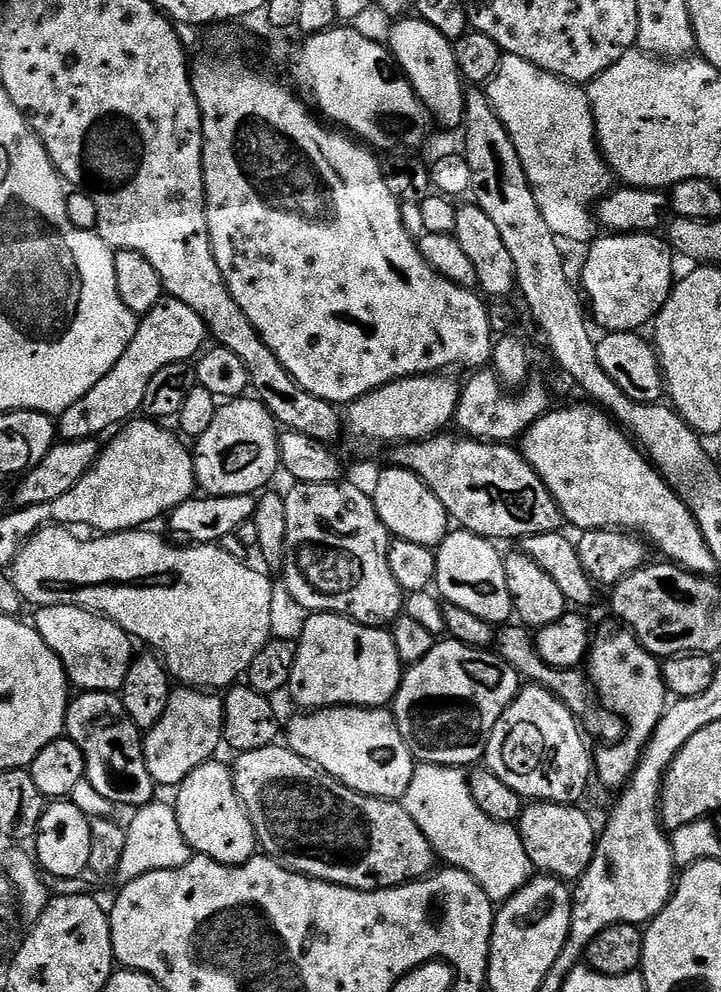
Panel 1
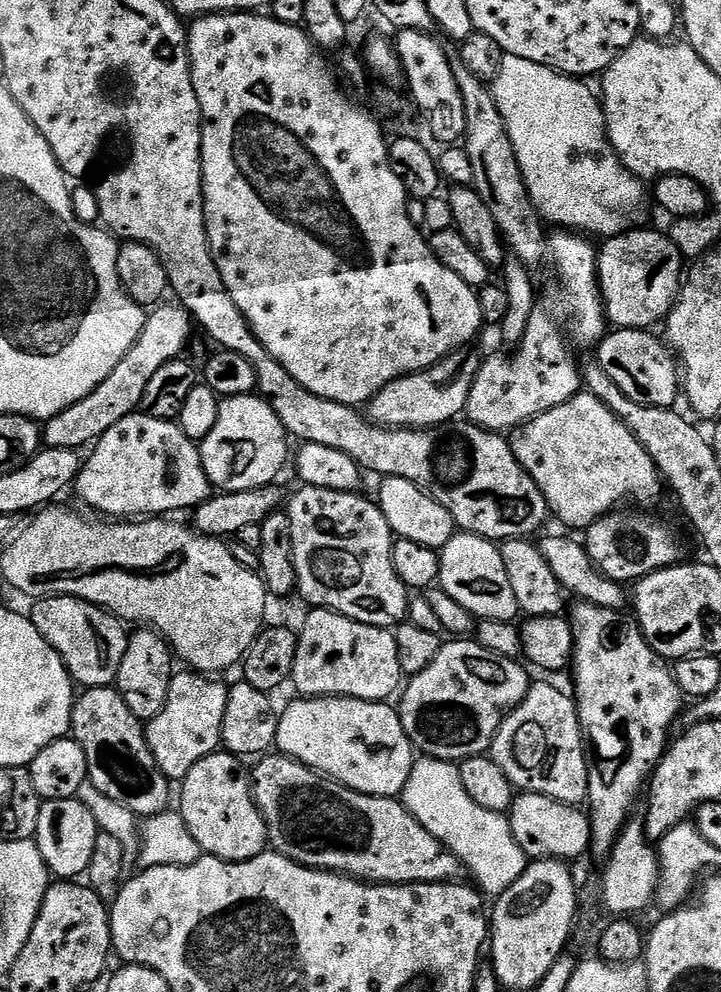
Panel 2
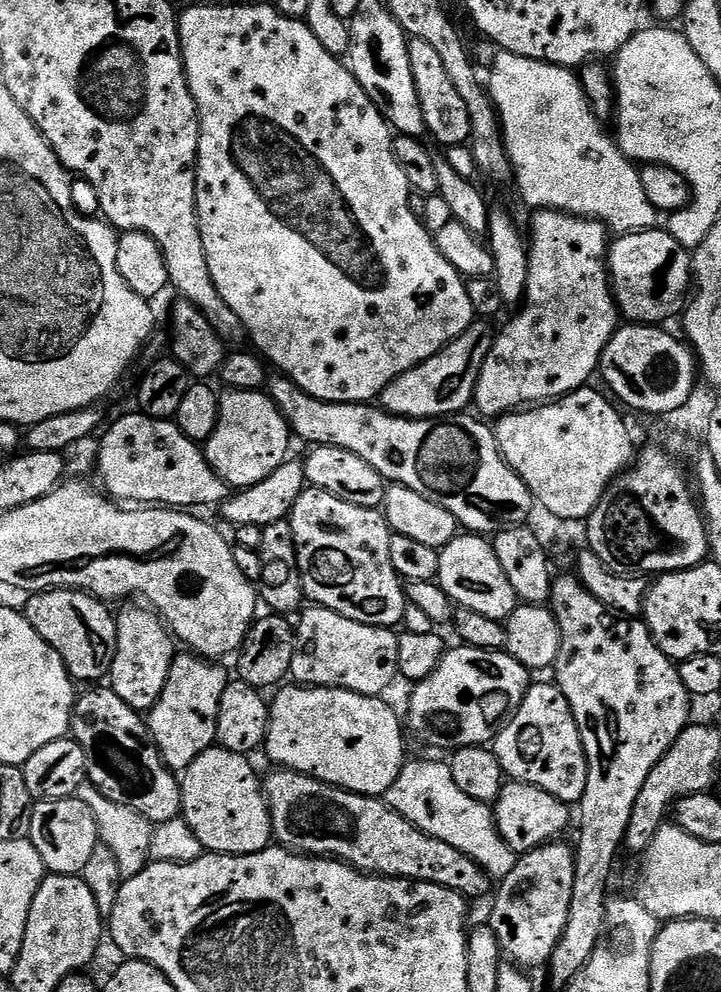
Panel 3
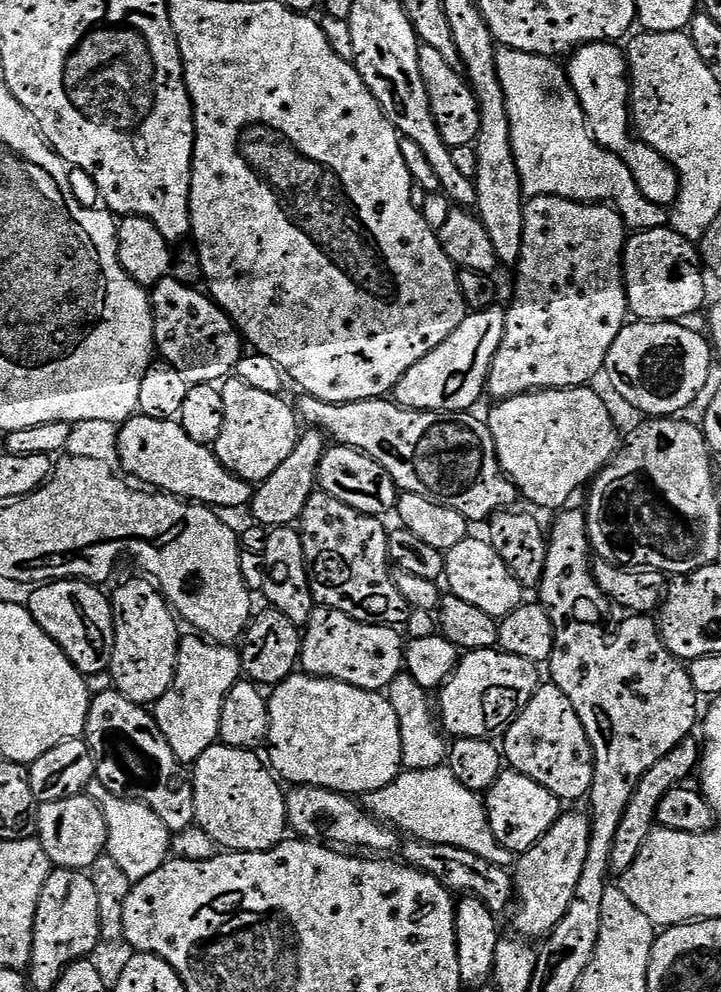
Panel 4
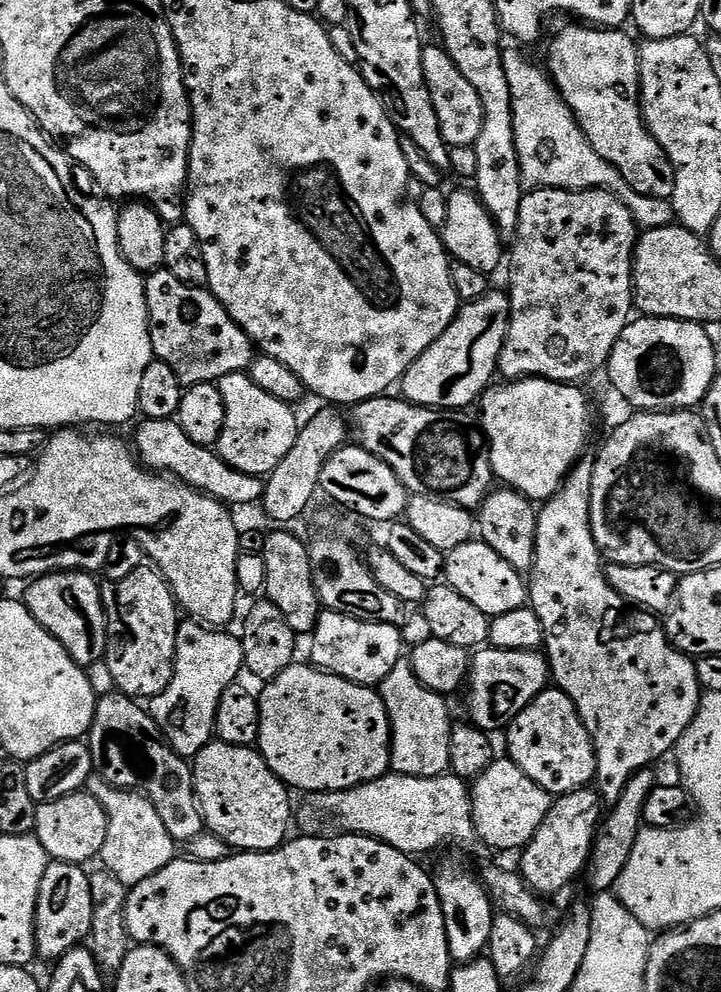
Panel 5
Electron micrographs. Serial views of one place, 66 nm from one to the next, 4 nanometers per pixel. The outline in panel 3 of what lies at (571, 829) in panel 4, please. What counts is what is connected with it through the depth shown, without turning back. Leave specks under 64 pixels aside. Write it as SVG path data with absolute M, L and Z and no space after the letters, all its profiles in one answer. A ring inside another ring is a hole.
M549 842L532 852L523 853L517 859L514 870L510 870L510 874L506 874L499 881L494 892L496 901L492 904L491 930L498 938L501 953L521 970L531 970L530 968L536 968L539 964L540 967L547 965L554 946L558 946L562 938L562 930L566 930L570 914L570 894L574 894L576 854L571 843L560 843L564 842Z

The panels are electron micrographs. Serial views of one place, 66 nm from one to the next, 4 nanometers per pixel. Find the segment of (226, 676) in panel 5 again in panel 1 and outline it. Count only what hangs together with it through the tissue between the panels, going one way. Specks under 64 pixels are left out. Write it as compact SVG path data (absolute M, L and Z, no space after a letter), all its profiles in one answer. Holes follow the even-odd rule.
M180 686L169 695L166 714L150 729L147 729L144 741L144 757L146 768L150 770L150 778L161 788L175 789L198 766L208 763L217 755L216 747L221 747L224 739L224 701L219 695L209 694L207 691L191 686Z

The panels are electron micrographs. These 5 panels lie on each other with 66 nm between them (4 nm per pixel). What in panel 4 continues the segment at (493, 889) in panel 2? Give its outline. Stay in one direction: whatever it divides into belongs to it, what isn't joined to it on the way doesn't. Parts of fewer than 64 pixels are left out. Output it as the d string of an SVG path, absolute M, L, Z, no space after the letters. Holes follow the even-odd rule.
M447 766L401 771L394 782L377 792L367 793L362 804L377 820L391 826L397 833L409 832L407 835L412 838L443 838L443 844L454 846L460 838L456 836L485 836L480 845L461 839L459 846L462 850L470 850L470 854L478 854L478 858L486 858L486 862L501 866L513 863L514 854L502 847L498 838L491 836L485 801L477 793L466 790Z

